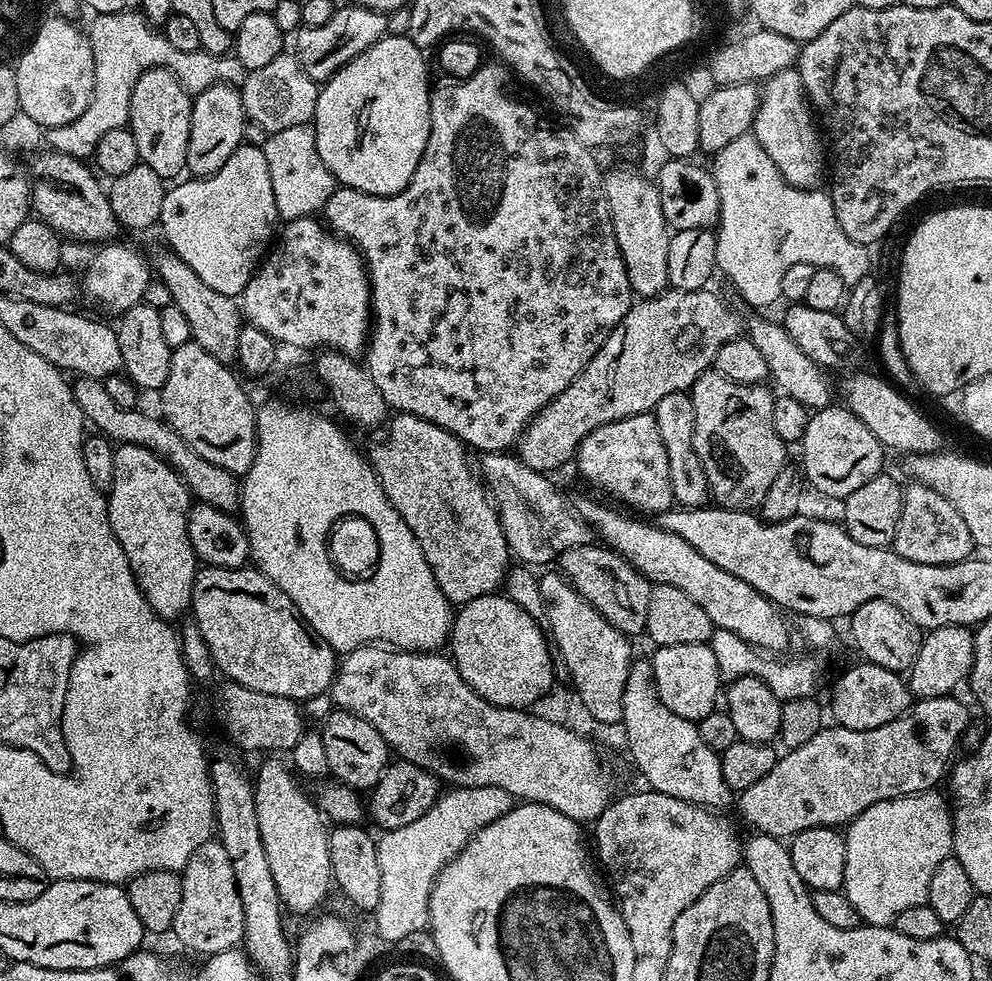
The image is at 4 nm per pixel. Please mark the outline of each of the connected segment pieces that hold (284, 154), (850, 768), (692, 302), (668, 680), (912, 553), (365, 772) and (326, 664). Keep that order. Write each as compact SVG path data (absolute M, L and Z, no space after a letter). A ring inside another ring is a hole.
M306 123L302 126L289 126L286 130L278 130L269 135L263 149L266 154L266 166L270 166L270 186L274 186L274 206L277 217L287 222L319 213L330 198L330 194L336 192L338 185L334 174L330 174L326 162L322 162L318 154L315 127L311 123Z
M949 694L929 700L917 699L903 716L874 730L850 730L839 726L821 728L810 742L806 742L806 746L785 751L766 778L739 793L738 804L740 800L740 812L745 822L753 824L756 827L753 829L765 836L791 838L797 832L811 828L839 829L847 826L858 814L862 814L862 810L874 806L874 802L879 800L933 791L943 776L945 779L954 760L952 751L960 735L968 728L968 708L956 698Z
M669 287L668 291L640 298L628 309L628 313L614 326L614 330L602 342L598 354L590 358L590 362L558 394L544 407L533 420L528 423L518 441L518 455L530 470L538 470L545 474L552 474L555 468L560 468L564 463L575 457L580 449L580 443L590 435L598 426L606 426L615 420L630 418L634 414L652 412L666 398L666 394L675 392L688 392L692 383L703 372L712 368L714 358L726 342L735 340L742 332L742 320L732 313L732 308L719 296L708 288L698 290L678 290Z
M709 643L686 646L659 646L650 656L654 666L654 682L658 686L658 698L666 702L666 710L674 710L678 718L699 722L706 714L717 711L716 695L721 695L722 679L717 659Z
M915 482L904 488L902 514L898 518L898 530L891 547L902 558L923 564L956 564L969 559L974 551L970 530L958 510L930 486Z
M333 710L319 725L318 731L326 749L328 772L336 775L333 777L339 783L357 790L371 790L390 763L390 749L382 734L378 734L366 718L343 710Z
M204 566L194 578L191 619L210 650L215 667L228 675L233 684L241 684L262 694L274 694L303 702L327 693L338 671L338 654L317 638L302 618L298 606L254 566L242 568L213 568Z

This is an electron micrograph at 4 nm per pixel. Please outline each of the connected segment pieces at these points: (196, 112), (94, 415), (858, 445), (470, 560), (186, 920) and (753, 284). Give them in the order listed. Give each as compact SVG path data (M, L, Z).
M223 83L210 86L209 89L202 90L194 96L192 101L192 117L190 118L190 142L186 146L186 168L193 172L196 178L207 178L213 176L226 163L226 158L238 150L238 146L245 143L243 138L243 126L246 117L239 87Z
M82 376L71 381L72 393L82 410L85 421L92 424L97 433L108 437L117 445L133 444L150 450L156 456L162 456L168 465L184 479L189 492L201 504L209 504L223 512L235 513L240 507L241 481L230 470L222 470L222 466L214 466L214 462L206 462L202 454L194 454L194 450L174 431L159 415L151 416L148 412L140 412L136 408L123 408L114 403L110 394L106 394L103 383Z
M847 406L817 408L806 422L806 434L798 445L799 463L802 475L809 485L812 484L824 496L833 496L836 502L854 494L858 486L870 482L870 478L881 475L886 449L874 438L874 434L848 409Z
M396 412L387 421L383 432L381 440L366 448L366 459L375 470L390 506L398 510L402 522L406 522L414 538L418 538L418 546L422 546L422 554L426 554L426 562L442 594L446 594L453 606L493 595L505 583L510 569L510 553L491 495L477 469L468 465L469 449L454 434L442 430L442 426L426 422L426 418L418 418L409 412Z
M219 839L202 842L202 846L190 854L190 862L186 862L180 873L180 881L182 903L178 905L178 914L174 914L170 929L171 935L176 935L177 942L192 952L201 952L204 958L241 947L246 914L242 910L242 898L238 898L238 882L234 882L234 865Z
M749 134L734 138L730 146L722 146L722 150L715 153L713 160L716 161L710 164L712 183L718 186L720 199L720 219L715 229L716 266L719 275L724 275L740 291L750 307L768 308L775 300L779 301L782 297L782 277L790 266L798 266L798 262L813 264L815 268L833 268L845 286L862 282L862 278L873 271L869 249L842 234L831 195L827 191L796 188L788 184L755 136Z

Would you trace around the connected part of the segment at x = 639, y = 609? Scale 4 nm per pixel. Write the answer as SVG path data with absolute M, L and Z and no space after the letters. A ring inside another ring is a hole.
M599 543L574 546L574 550L566 550L558 561L558 571L614 630L624 633L629 638L643 633L646 629L646 614L650 614L650 594L654 587L652 581L647 580L642 573L626 558L622 558L617 552L613 552L607 546Z

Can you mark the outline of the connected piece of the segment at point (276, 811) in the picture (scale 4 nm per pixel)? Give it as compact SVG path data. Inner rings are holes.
M264 758L260 764L260 769L254 772L254 783L252 789L254 790L254 806L258 810L258 831L262 834L262 847L266 849L266 859L270 866L270 875L274 877L274 886L278 886L278 894L280 895L281 905L285 909L293 908L296 912L304 912L307 908L316 908L328 896L328 891L333 891L334 885L332 883L332 871L330 870L330 846L328 845L328 833L330 831L329 825L326 823L325 817L322 815L319 808L316 806L316 801L311 795L300 789L300 784L295 780L293 769L287 763L284 764L280 758Z

